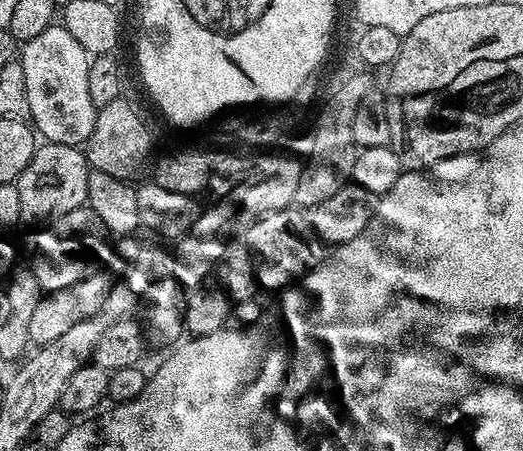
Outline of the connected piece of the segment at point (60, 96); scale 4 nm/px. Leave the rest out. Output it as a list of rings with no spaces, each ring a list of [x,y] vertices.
[[[53,25],[33,41],[22,44],[17,58],[21,69],[25,69],[25,93],[29,93],[34,130],[48,143],[82,148],[93,133],[97,110],[93,97],[89,97],[92,56],[62,25]]]

